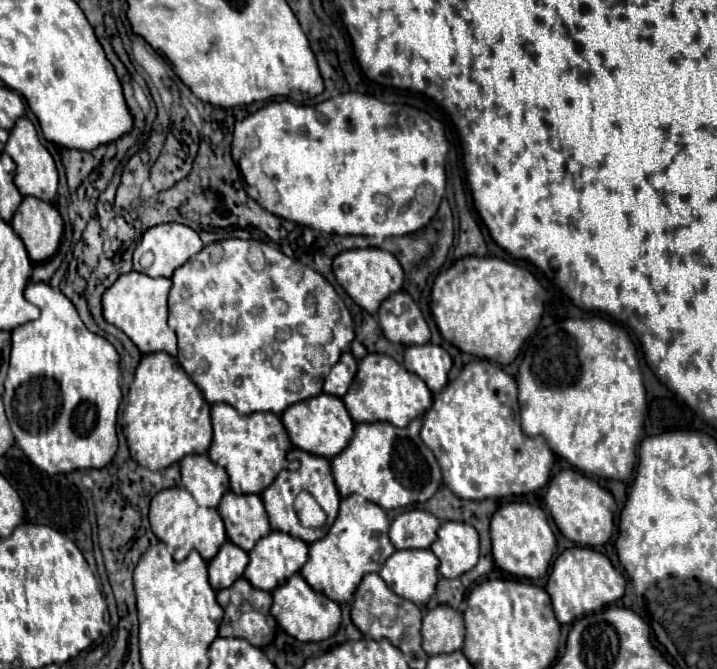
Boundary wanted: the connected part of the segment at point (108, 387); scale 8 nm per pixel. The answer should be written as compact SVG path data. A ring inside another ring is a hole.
M29 282L25 298L41 310L41 316L11 332L13 346L3 402L15 442L37 468L49 474L65 474L81 468L101 470L113 460L119 446L115 432L121 402L119 354L109 340L85 328L73 302L61 290L53 290L47 282Z

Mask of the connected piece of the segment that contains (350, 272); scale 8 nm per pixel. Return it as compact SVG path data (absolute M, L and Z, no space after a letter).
M353 248L335 256L333 272L337 282L345 288L345 292L367 312L375 314L381 300L393 292L399 292L403 286L403 270L399 260L383 250L383 248Z

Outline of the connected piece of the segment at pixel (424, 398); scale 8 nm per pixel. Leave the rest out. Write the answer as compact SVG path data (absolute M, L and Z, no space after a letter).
M373 352L367 354L363 360L359 360L359 370L351 382L351 388L343 396L343 402L355 422L389 420L391 424L403 428L405 424L409 424L409 420L413 420L413 416L421 416L429 410L429 404L433 402L433 394L417 374L409 372L391 356Z

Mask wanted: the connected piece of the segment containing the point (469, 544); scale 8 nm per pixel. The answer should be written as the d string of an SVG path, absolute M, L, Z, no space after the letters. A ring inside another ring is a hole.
M445 522L437 532L437 540L431 544L433 554L439 558L439 574L445 578L457 578L471 570L479 560L479 534L467 522Z

